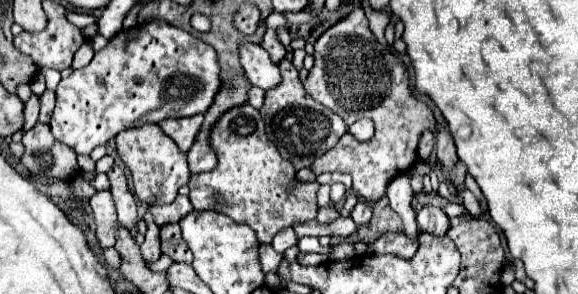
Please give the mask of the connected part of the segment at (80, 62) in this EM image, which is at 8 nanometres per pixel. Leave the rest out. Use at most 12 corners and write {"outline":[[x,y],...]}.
{"outline":[[91,38],[75,52],[73,68],[83,68],[93,58]]}

